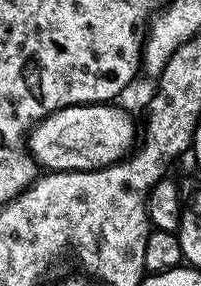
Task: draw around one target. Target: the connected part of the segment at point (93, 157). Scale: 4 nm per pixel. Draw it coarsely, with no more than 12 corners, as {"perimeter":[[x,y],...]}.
{"perimeter":[[117,104],[68,106],[27,135],[45,172],[120,162],[139,130]]}

